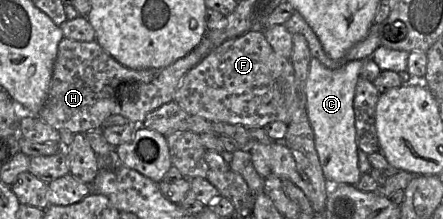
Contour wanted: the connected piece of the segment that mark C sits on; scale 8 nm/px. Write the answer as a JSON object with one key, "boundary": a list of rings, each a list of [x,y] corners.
{"boundary":[[[311,58],[304,87],[304,106],[314,132],[315,148],[325,179],[330,185],[356,185],[362,173],[358,166],[354,96],[363,60],[352,60],[343,67],[329,69]]]}

